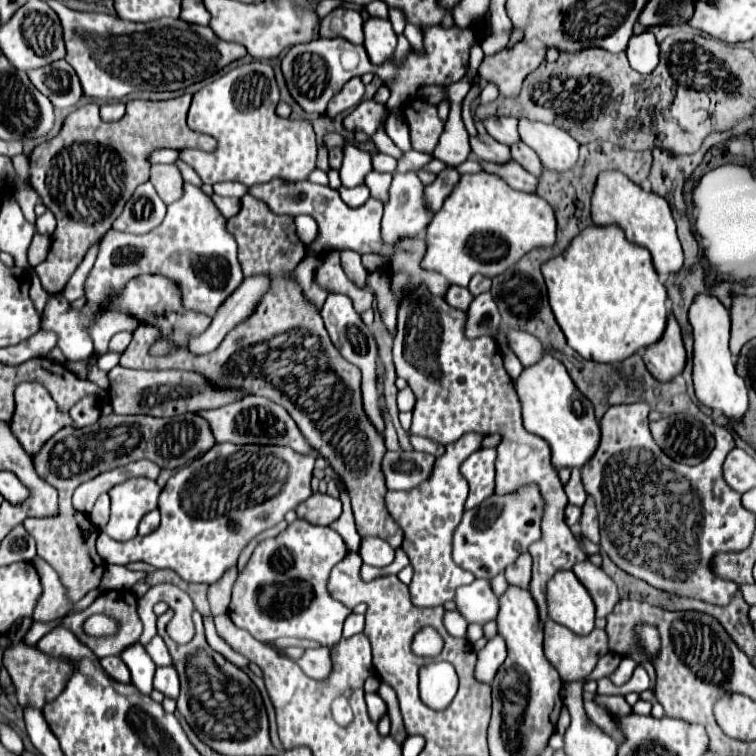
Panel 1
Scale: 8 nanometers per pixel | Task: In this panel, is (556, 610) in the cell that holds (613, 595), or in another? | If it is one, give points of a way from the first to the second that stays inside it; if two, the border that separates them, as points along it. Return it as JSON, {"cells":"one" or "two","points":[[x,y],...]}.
{"cells":"two","points":[[572,570],[591,595],[595,603],[596,617]]}

